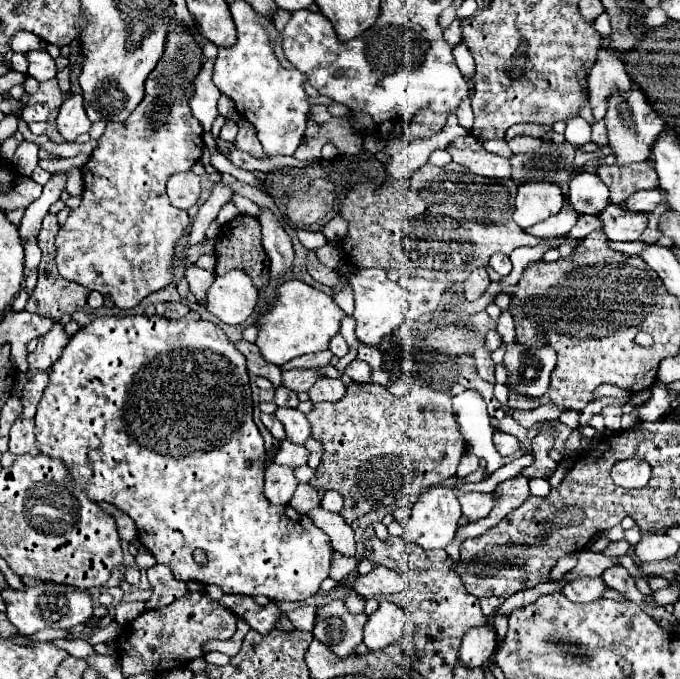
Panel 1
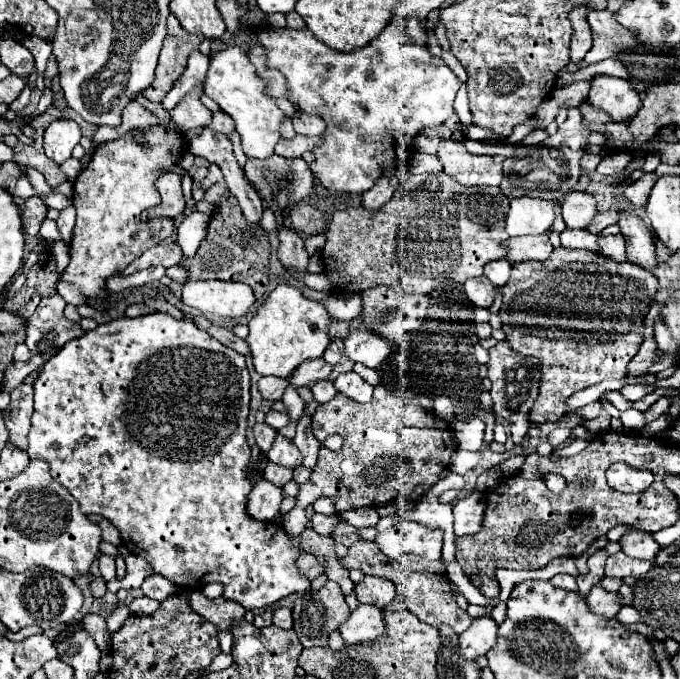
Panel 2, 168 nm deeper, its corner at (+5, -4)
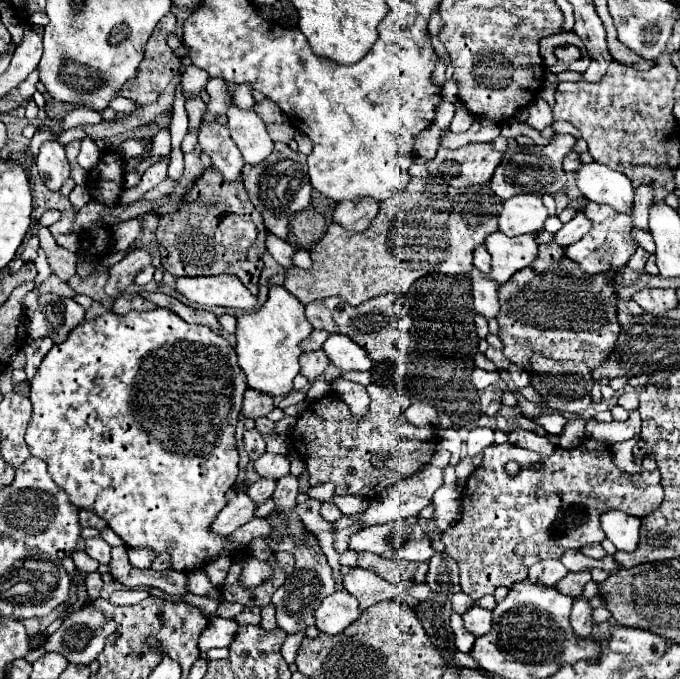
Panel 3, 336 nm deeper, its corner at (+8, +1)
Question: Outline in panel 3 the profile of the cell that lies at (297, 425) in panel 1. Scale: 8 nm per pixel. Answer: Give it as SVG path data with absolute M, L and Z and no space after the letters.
M262 454L256 462L254 462L254 468L260 476L266 476L266 478L280 478L280 476L286 476L290 472L290 458L286 454Z

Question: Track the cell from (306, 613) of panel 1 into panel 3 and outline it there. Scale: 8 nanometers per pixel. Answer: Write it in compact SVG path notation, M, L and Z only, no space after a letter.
M268 604L268 606L262 608L262 620L260 620L260 626L266 628L266 630L272 630L272 628L278 626L278 622L276 622L276 608L274 608L272 604Z

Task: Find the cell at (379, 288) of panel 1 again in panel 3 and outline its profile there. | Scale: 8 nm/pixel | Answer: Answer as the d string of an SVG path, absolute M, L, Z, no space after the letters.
M330 334L330 338L324 344L324 352L328 354L330 362L334 362L342 370L370 370L372 368L372 360L368 352L344 334Z

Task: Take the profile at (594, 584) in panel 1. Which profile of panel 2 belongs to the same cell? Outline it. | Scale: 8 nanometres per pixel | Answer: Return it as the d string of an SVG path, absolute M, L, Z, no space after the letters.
M555 575L553 579L549 579L555 587L559 589L565 589L565 591L577 591L577 585L575 585L575 577L571 575Z

